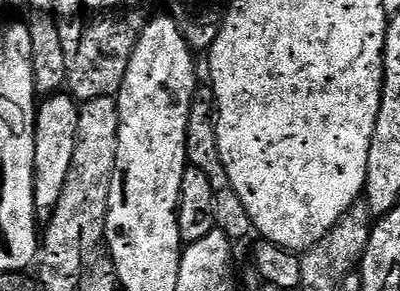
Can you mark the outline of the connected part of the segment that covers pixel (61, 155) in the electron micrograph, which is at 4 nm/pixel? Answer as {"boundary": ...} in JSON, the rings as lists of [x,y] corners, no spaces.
{"boundary":[[[63,91],[45,98],[34,114],[34,211],[39,222],[50,220],[56,203],[60,203],[60,195],[64,192],[68,167],[72,167],[72,151],[76,151],[79,108],[79,102],[69,92]]]}

